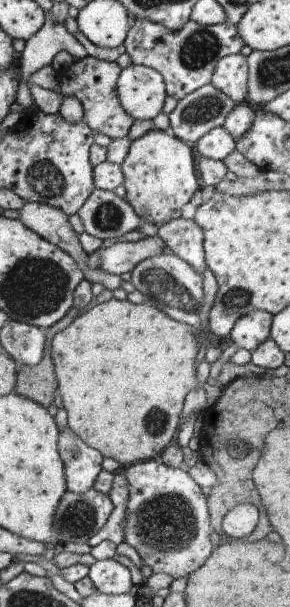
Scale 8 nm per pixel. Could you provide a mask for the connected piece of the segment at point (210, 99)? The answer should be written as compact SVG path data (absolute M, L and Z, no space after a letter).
M210 83L177 101L176 107L169 113L170 125L168 129L180 141L187 144L196 143L211 129L223 126L226 116L233 110L234 106L236 103L233 99L230 99Z

